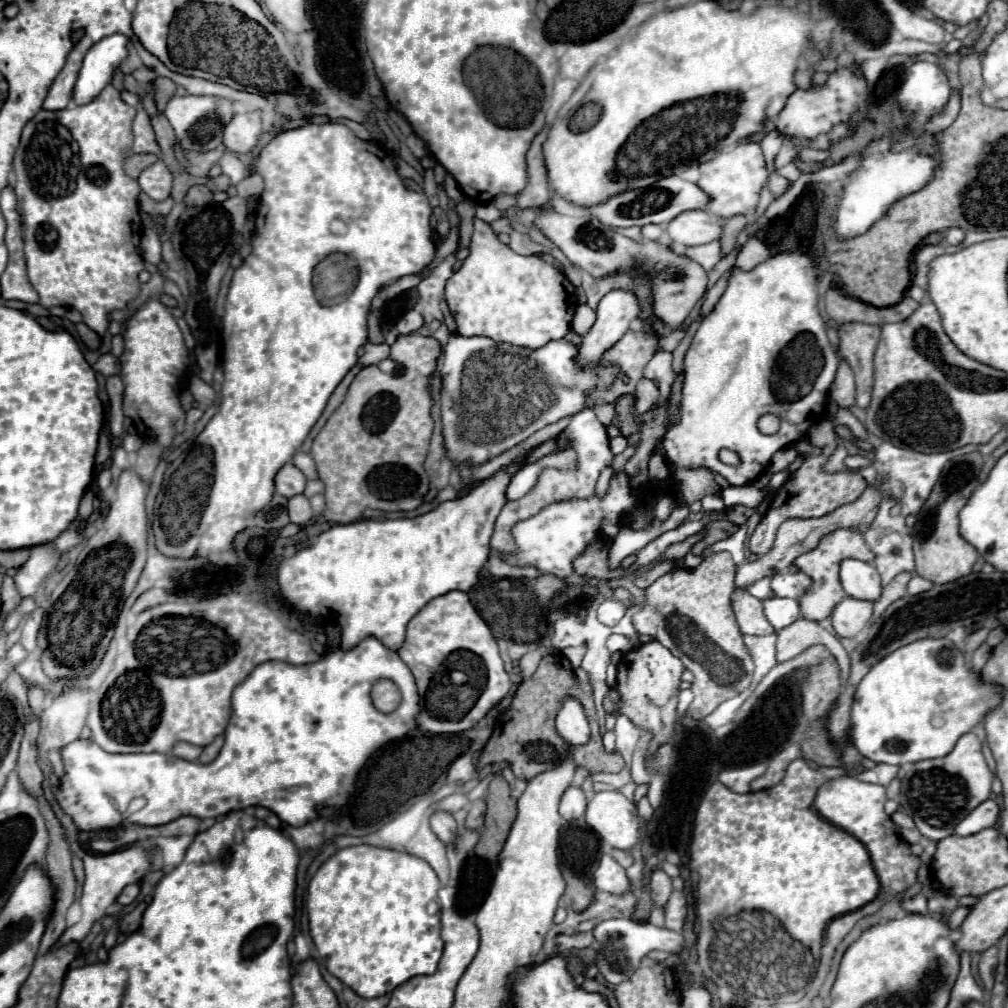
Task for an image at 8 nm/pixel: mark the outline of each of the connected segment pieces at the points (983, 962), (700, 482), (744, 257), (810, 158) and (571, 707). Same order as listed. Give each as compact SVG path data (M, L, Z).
M997 946L985 950L981 954L981 960L979 960L979 976L985 984L987 990L993 988L993 972L995 972L995 966L997 966Z
M677 466L675 468L675 480L679 484L679 490L683 494L685 504L691 504L693 500L703 498L705 494L717 492L717 488L719 488L715 484L711 472L707 468L703 468L703 466L699 466L699 468Z
M751 236L737 256L737 266L743 270L751 270L751 268L755 268L755 264L761 264L769 256L771 256L769 246L761 238Z
M805 148L798 154L798 157L806 162L822 162L826 160L828 156L829 152L827 150L817 150L811 148Z
M567 696L563 700L557 712L555 726L567 746L581 746L581 744L587 744L591 738L591 730L587 724L583 704L575 696Z

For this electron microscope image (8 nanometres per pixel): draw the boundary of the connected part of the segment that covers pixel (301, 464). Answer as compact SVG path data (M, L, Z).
M297 452L295 456L293 456L293 460L291 460L307 478L317 478L317 470L315 470L315 462L313 462L313 458L309 456L309 454L305 454L305 452Z

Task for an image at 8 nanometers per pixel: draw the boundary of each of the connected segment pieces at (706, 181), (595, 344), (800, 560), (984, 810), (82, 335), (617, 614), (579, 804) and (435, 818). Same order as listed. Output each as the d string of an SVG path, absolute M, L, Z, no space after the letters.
M743 142L743 144L737 144L735 148L729 148L727 152L721 152L717 158L701 164L699 188L709 198L709 204L707 204L709 212L719 214L723 218L731 218L737 214L755 212L767 178L769 178L769 170L765 166L761 146L757 142Z
M615 288L605 294L597 308L597 320L593 328L583 336L579 346L579 364L597 362L605 350L609 350L629 328L631 320L641 314L641 302L633 290Z
M837 528L837 530L829 532L829 534L825 534L819 540L817 548L813 548L811 552L805 552L805 554L801 554L801 556L797 556L793 560L793 566L799 572L805 572L807 576L813 578L813 584L811 584L809 592L799 600L799 604L801 604L801 616L803 618L815 620L815 622L823 620L845 598L845 592L841 588L841 582L839 582L839 564L845 558L857 558L857 560L865 560L865 562L873 560L873 554L865 546L863 534L857 528Z
M985 800L965 820L959 822L959 828L955 828L955 834L969 836L969 834L981 832L985 828L995 826L997 818L999 818L999 806L997 806L997 802L995 800Z
M79 323L76 326L77 332L79 332L79 338L87 348L93 348L97 350L101 346L101 340L95 336L95 332L91 332L84 323Z
M605 598L597 608L597 618L605 626L615 626L627 612L627 606L615 598Z
M569 786L561 798L561 804L559 804L559 814L565 818L565 820L575 820L579 816L583 816L585 812L585 806L587 806L587 796L585 792L579 788L579 786Z
M437 810L437 812L431 814L431 828L445 844L453 842L455 834L457 834L455 818L449 812L443 812L443 810Z

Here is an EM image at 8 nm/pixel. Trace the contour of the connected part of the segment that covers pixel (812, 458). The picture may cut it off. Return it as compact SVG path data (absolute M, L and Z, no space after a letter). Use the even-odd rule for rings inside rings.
M823 420L819 424L815 424L809 434L807 434L807 440L811 442L811 446L819 448L821 454L809 454L805 456L805 462L803 466L775 492L775 498L773 502L769 504L765 516L761 518L761 522L757 524L757 528L753 530L751 534L751 542L749 542L749 548L753 554L757 556L763 556L767 554L771 548L773 548L773 542L775 542L775 534L779 530L779 526L785 522L785 520L791 520L791 518L821 518L825 514L831 514L833 510L837 510L839 506L843 504L851 504L855 502L861 492L867 488L867 482L857 476L857 474L847 474L847 472L837 472L837 474L823 474L821 472L821 466L827 462L829 454L835 450L835 430L833 430L833 422L829 420Z

